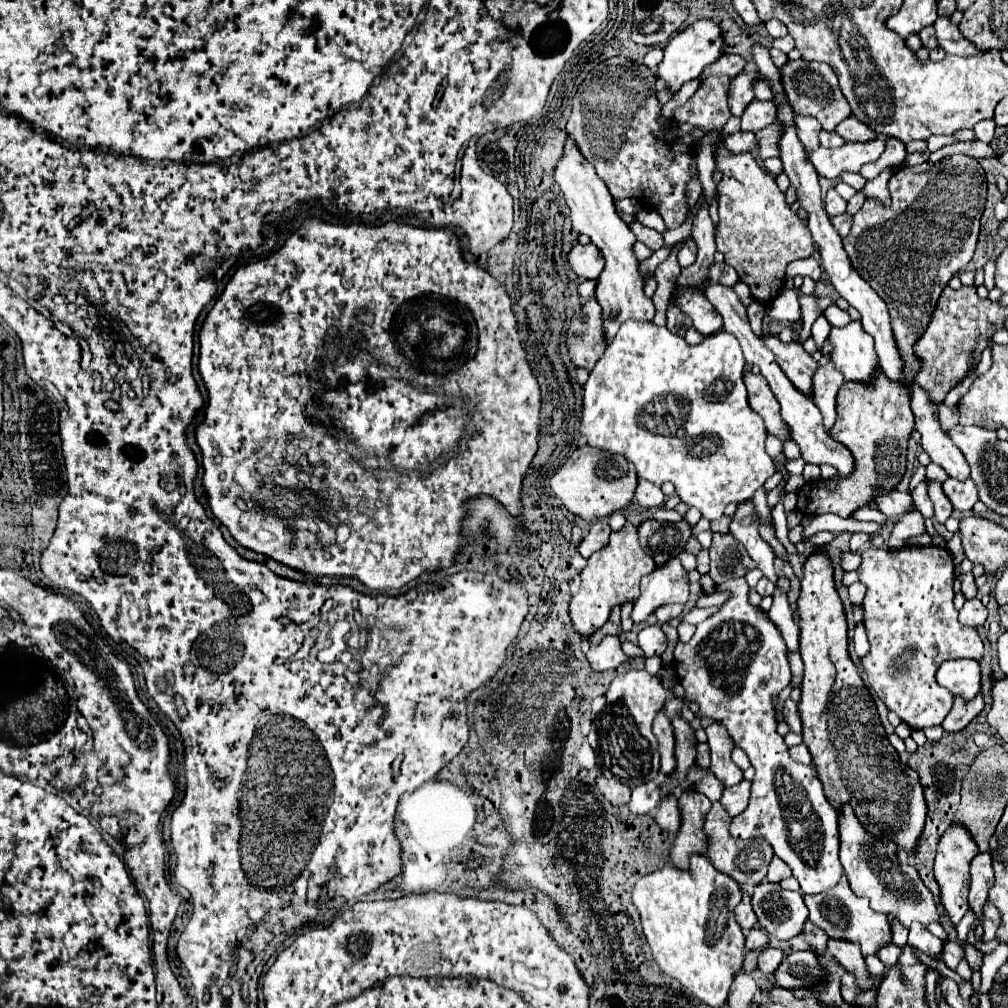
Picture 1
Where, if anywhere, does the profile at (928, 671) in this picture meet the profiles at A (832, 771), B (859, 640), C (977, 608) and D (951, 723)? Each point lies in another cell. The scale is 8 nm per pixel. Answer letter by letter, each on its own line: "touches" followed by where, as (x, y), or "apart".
A: touches (868, 687)
B: touches (868, 641)
C: touches (962, 623)
D: touches (948, 711)

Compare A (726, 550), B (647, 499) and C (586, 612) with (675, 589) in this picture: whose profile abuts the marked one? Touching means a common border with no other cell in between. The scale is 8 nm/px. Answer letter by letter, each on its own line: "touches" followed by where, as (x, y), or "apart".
A: apart
B: apart
C: touches (640, 581)

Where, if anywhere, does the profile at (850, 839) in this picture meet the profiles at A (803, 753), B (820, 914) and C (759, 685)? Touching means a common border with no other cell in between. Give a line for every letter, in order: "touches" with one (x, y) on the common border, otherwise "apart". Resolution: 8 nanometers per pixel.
A: apart
B: touches (863, 897)
C: touches (839, 844)

